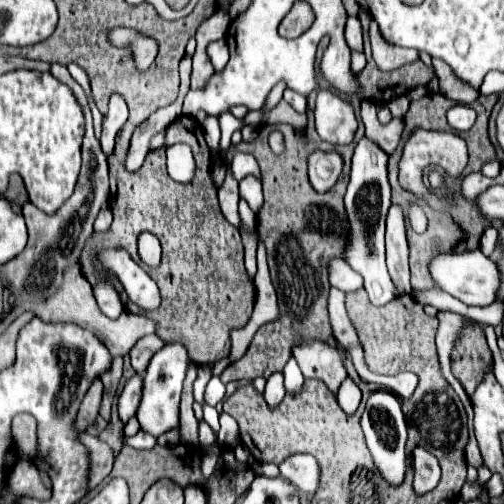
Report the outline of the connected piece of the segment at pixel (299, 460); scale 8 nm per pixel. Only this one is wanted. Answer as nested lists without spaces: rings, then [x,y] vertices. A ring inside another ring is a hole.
[[[290,455],[280,463],[280,475],[308,495],[318,489],[318,463],[312,455]]]

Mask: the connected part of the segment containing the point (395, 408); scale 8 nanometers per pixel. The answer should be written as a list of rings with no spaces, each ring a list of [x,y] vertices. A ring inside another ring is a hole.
[[[374,391],[366,403],[366,409],[362,413],[362,431],[366,437],[366,445],[372,453],[374,465],[378,469],[380,475],[386,475],[382,479],[386,479],[390,485],[398,487],[404,481],[406,475],[406,442],[407,442],[407,427],[400,409],[400,399],[390,393],[390,391]],[[394,469],[394,475],[392,471]]]

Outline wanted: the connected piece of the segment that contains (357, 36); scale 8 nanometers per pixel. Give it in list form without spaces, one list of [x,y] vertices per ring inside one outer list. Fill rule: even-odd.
[[[348,17],[344,37],[346,37],[346,43],[348,43],[350,49],[362,51],[362,29],[360,29],[360,21],[358,21],[358,17]]]

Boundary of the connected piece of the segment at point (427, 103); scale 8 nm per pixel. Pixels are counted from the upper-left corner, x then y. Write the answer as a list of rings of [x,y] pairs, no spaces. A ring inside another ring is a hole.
[[[426,95],[420,101],[410,103],[410,111],[404,115],[404,135],[410,135],[414,127],[454,131],[446,121],[446,111],[454,107],[454,101],[444,95]]]

